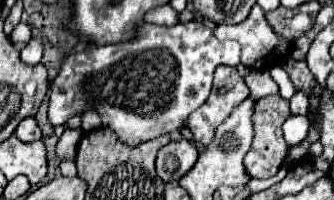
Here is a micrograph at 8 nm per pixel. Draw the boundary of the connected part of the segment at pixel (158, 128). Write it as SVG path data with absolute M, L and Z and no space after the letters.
M190 20L186 24L178 22L174 26L138 24L136 36L132 40L92 46L82 52L70 52L68 56L64 56L60 70L52 80L48 120L52 122L52 126L60 126L66 124L66 120L74 114L82 114L84 110L90 110L94 106L94 110L102 118L102 126L116 132L124 144L138 146L156 136L178 132L190 112L206 102L212 90L212 74L220 64L240 64L240 46L234 40L218 40L212 30L198 20Z

